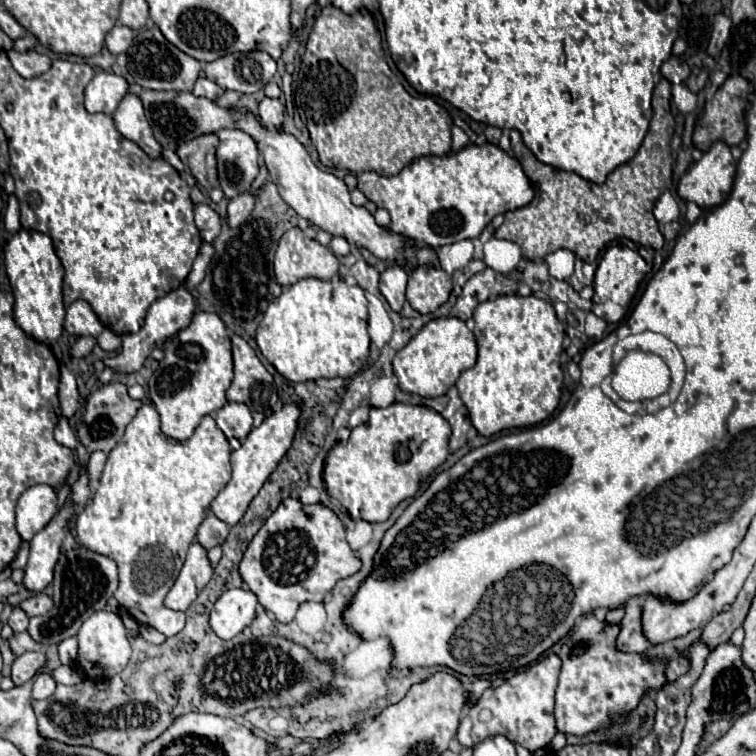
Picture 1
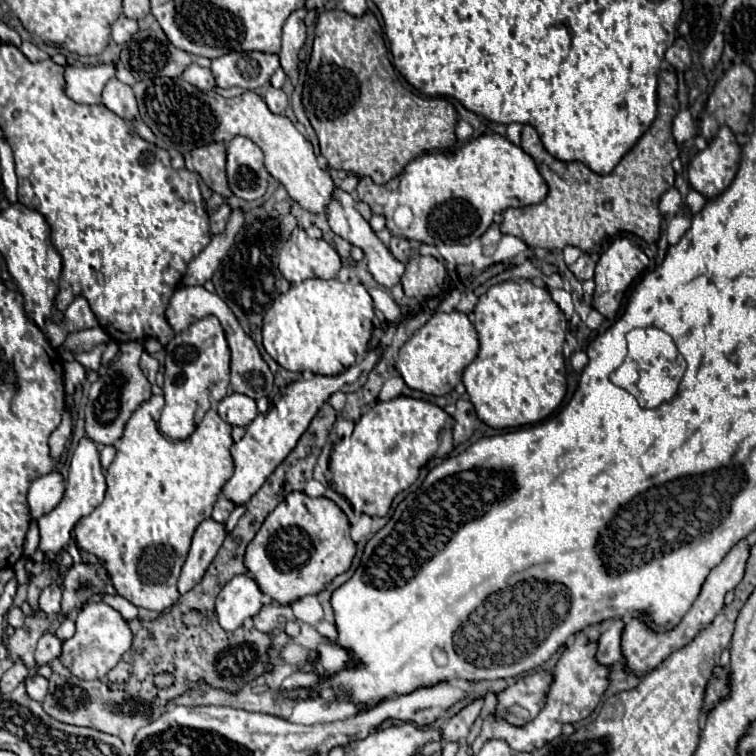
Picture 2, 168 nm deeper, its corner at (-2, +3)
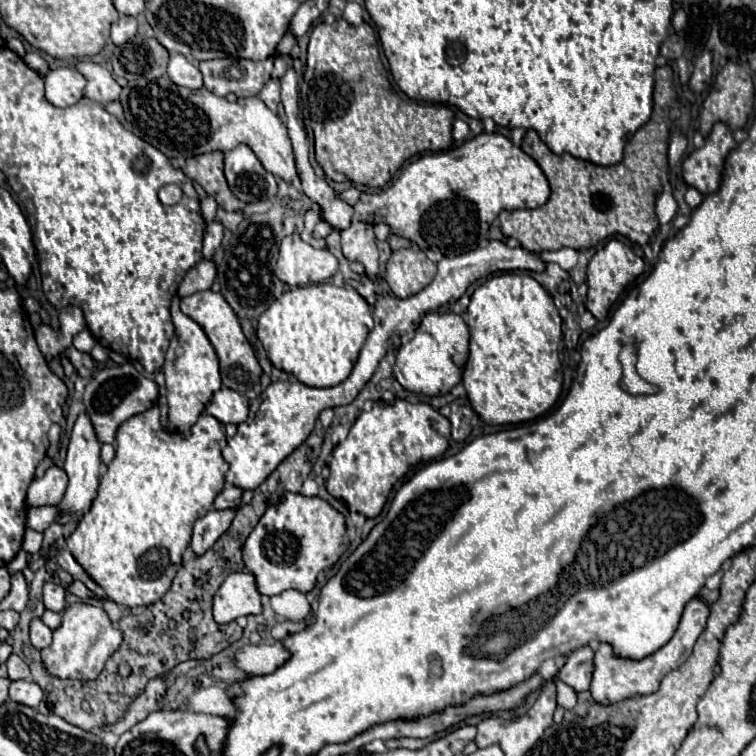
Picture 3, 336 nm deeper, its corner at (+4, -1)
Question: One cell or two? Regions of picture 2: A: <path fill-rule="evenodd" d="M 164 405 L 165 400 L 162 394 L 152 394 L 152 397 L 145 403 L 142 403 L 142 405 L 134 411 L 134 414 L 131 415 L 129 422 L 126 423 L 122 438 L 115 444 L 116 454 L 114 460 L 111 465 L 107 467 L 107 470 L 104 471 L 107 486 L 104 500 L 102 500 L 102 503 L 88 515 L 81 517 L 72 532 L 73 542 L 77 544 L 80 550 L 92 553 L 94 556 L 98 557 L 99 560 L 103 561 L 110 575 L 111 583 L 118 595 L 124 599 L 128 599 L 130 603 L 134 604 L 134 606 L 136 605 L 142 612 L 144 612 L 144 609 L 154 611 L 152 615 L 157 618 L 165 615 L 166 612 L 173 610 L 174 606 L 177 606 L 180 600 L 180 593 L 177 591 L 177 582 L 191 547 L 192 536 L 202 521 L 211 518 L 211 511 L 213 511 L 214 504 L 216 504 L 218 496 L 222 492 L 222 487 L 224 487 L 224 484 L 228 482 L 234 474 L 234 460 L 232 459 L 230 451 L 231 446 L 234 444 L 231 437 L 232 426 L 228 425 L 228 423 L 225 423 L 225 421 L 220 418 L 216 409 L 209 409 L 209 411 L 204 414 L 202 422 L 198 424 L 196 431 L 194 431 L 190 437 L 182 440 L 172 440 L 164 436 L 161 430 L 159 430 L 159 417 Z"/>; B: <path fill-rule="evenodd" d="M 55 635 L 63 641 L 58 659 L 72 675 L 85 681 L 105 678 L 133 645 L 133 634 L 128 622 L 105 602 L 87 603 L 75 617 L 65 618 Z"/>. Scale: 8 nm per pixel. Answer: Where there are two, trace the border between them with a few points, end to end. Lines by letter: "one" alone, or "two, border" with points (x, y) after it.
A: one
B: two, border (74, 617), (73, 634), (63, 642)

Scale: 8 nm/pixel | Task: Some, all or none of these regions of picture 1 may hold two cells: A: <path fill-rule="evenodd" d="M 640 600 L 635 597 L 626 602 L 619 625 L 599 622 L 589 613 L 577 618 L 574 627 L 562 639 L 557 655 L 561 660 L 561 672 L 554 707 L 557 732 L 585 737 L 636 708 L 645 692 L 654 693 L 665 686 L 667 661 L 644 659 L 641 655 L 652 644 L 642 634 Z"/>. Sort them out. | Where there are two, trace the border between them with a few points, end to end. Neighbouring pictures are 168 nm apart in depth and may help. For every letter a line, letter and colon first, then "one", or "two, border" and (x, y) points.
A: two, border (619, 625), (619, 631), (615, 637), (615, 646), (625, 652), (637, 652), (640, 654)

